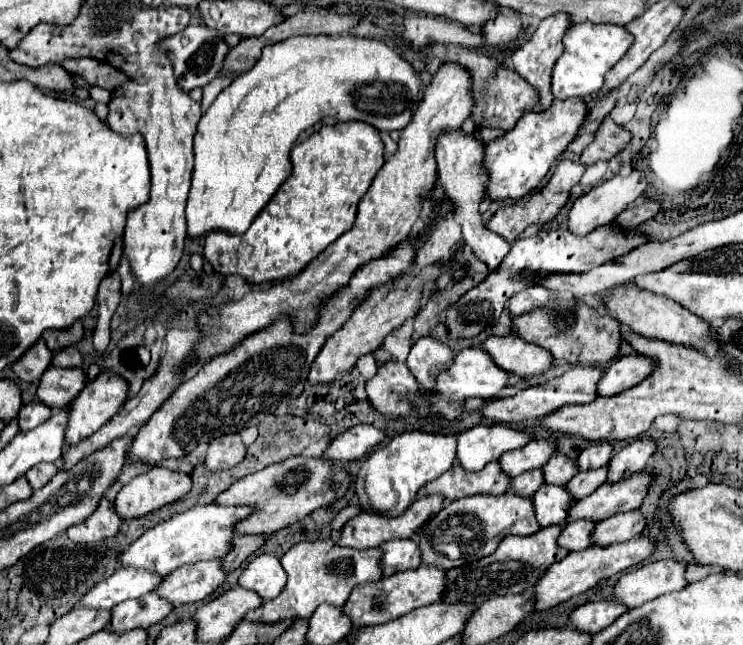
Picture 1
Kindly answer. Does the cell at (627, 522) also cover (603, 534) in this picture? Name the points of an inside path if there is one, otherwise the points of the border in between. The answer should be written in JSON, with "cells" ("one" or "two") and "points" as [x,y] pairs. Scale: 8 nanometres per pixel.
{"cells":"one","points":[[612,533]]}

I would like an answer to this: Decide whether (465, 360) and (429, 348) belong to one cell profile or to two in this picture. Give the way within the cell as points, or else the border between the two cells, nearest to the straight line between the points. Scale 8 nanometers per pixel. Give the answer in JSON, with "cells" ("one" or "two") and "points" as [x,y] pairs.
{"cells":"two","points":[[428,399],[433,395],[433,392],[435,392],[436,390],[438,375],[440,375],[442,371],[447,371],[454,364],[454,357],[456,353]]}

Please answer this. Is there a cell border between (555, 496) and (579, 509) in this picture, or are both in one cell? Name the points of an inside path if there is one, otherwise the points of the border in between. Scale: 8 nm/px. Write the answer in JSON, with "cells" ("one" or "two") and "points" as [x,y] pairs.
{"cells":"two","points":[[565,524],[565,514],[568,512],[569,504],[571,504],[571,502],[574,502],[575,500]]}

